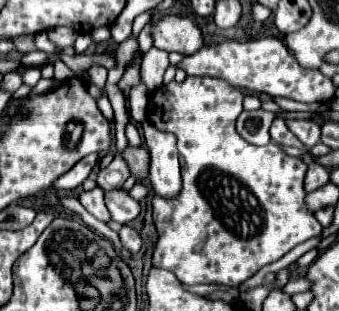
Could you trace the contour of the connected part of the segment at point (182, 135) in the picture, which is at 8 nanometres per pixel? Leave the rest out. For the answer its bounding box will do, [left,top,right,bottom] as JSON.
[147,77,323,285]

